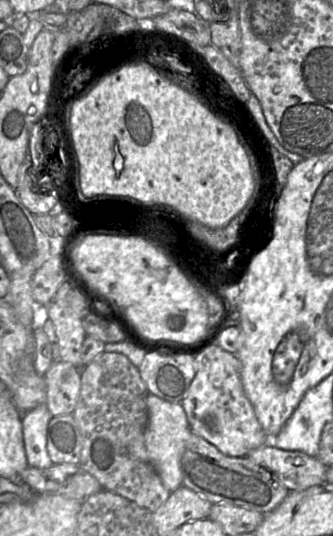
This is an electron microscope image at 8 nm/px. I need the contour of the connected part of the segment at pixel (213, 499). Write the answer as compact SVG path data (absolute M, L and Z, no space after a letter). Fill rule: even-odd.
M192 432L180 460L182 486L185 486L212 504L226 503L269 513L290 493L279 478L247 456L224 455L214 445Z

